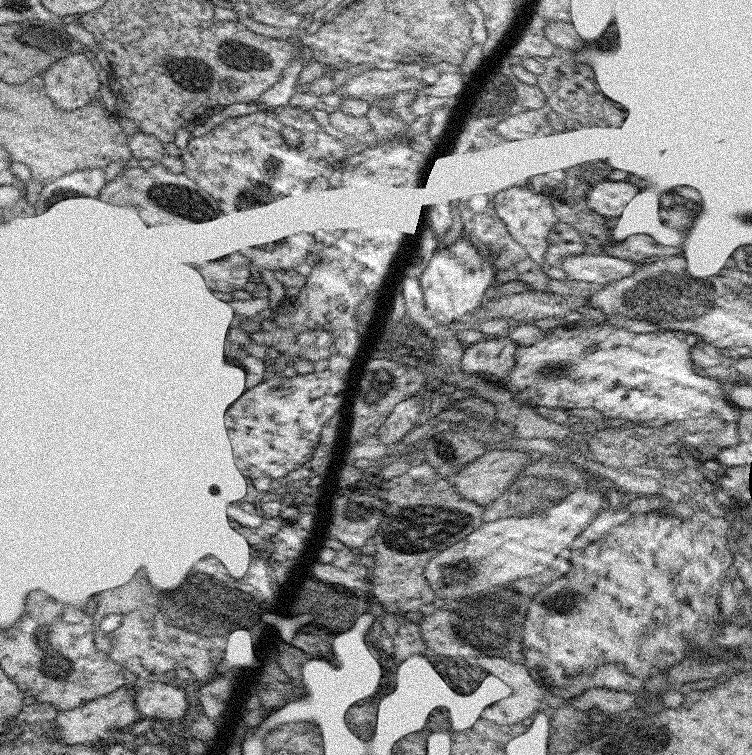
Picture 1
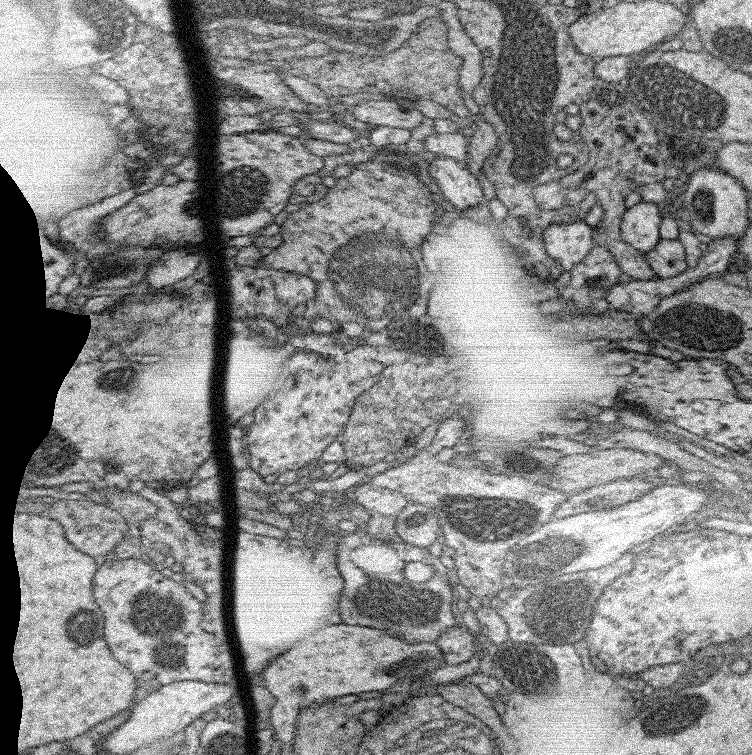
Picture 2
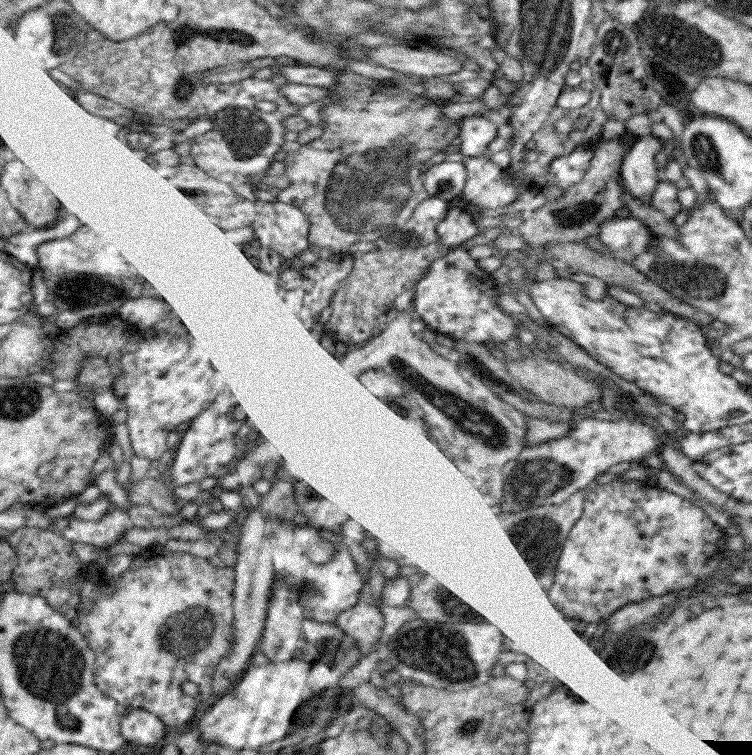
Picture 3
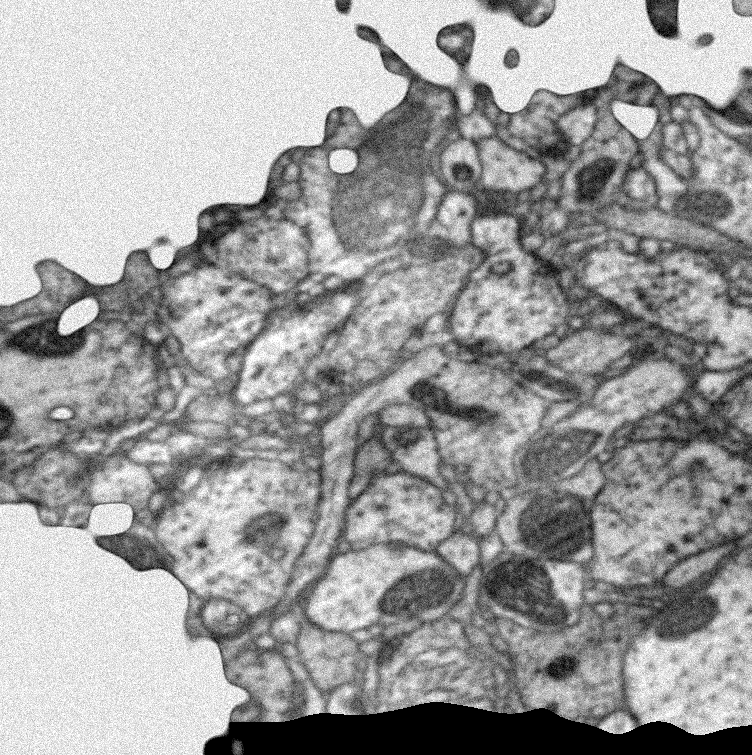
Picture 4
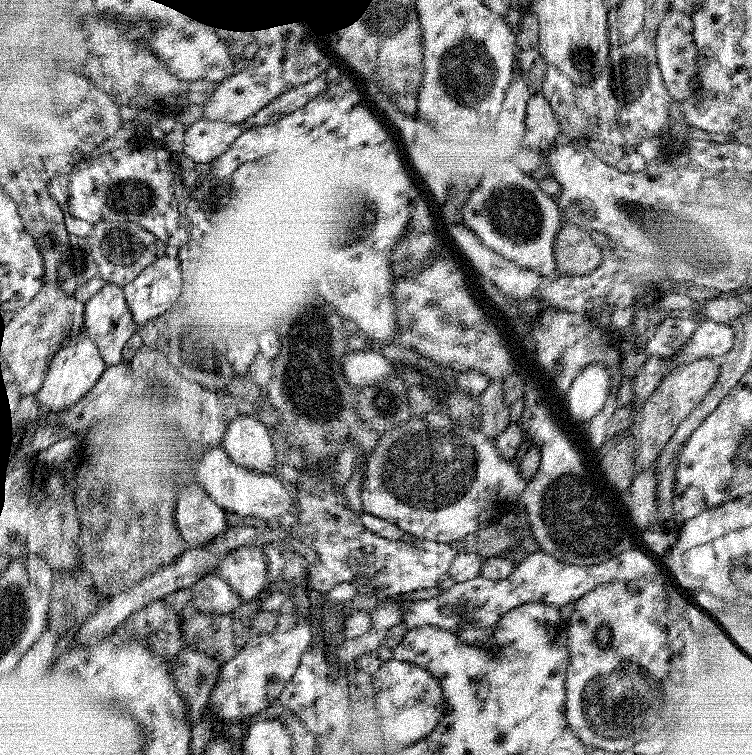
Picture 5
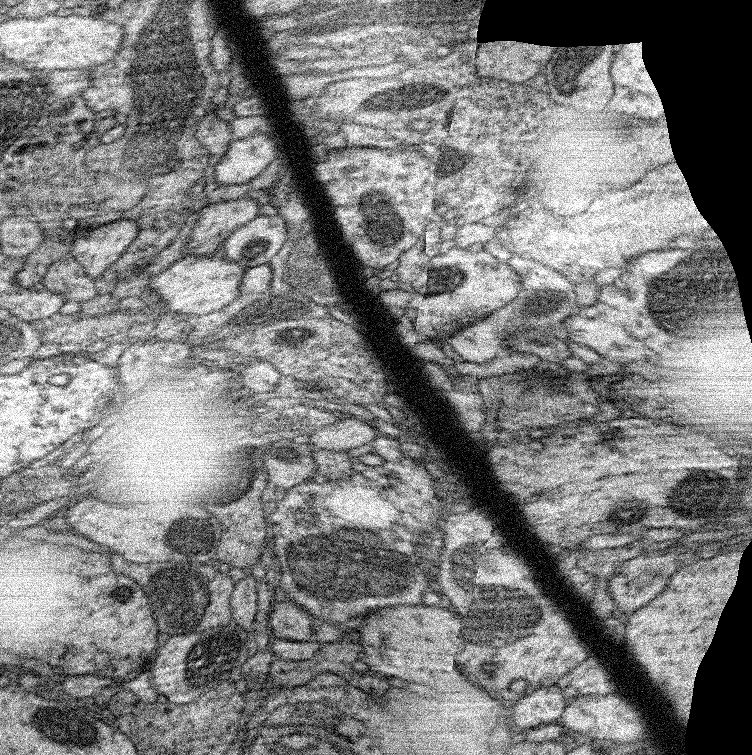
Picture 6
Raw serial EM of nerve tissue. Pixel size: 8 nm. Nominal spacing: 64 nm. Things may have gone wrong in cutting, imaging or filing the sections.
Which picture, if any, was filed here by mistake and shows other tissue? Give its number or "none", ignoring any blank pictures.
5

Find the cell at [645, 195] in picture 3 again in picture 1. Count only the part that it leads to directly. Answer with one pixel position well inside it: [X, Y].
[612, 198]

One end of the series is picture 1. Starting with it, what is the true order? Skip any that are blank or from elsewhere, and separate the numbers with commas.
1, 6, 2, 3, 4

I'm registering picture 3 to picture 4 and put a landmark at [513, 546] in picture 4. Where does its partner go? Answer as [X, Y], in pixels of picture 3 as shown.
[429, 612]

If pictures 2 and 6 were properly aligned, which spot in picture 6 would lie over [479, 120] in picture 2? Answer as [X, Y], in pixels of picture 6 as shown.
[212, 106]

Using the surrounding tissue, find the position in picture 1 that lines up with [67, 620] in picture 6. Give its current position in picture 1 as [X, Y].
[626, 625]

